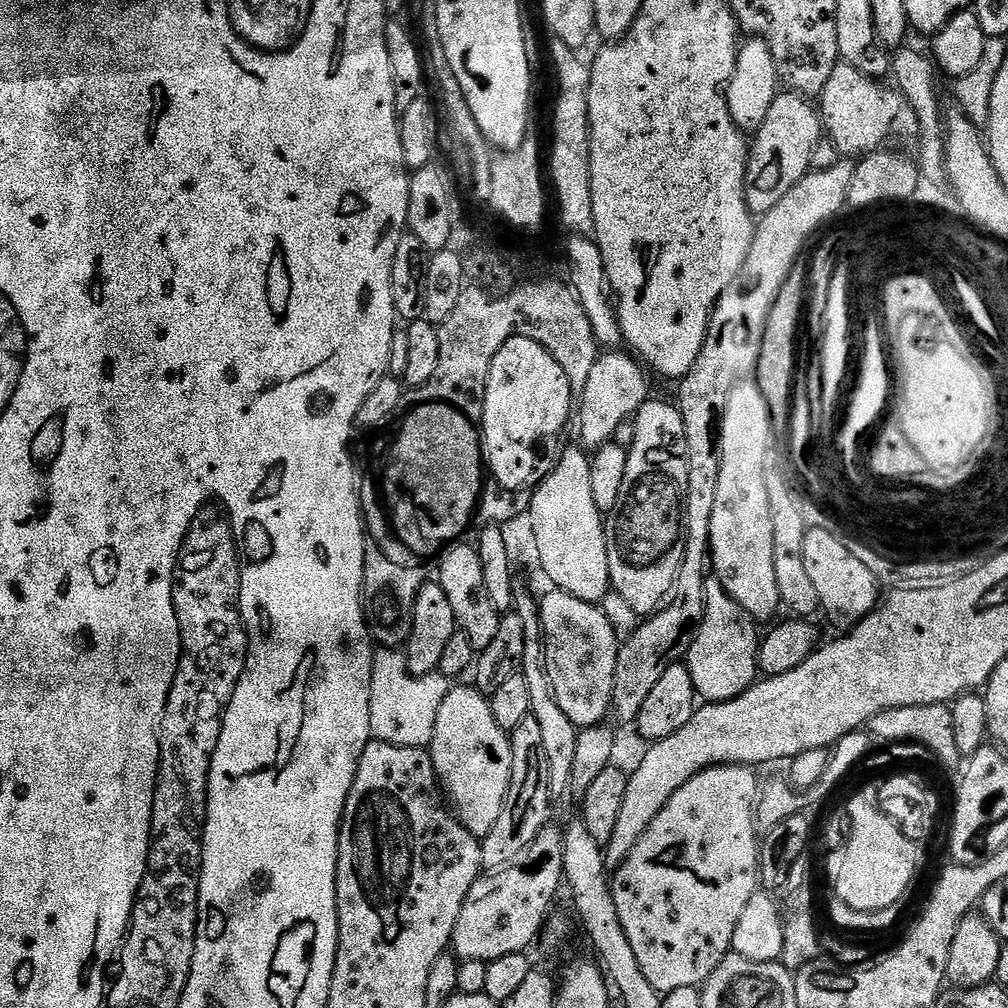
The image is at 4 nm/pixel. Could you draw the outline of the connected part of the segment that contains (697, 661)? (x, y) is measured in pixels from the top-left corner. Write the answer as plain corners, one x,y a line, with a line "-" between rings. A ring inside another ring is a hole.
715,578
706,579
706,614
696,631
694,642
690,646
686,663
690,670
690,678
696,687
696,695
701,701
709,704
721,704
727,700
738,698
751,684
758,679
760,667
760,642
761,633
758,631
757,621
753,620
751,614
742,610
738,602
734,600
727,590

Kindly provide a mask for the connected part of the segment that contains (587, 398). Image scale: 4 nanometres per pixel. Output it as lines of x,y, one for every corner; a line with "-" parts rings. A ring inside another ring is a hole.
609,351
599,355
596,359
594,367
590,370
589,381
586,384
586,390
580,397
578,406
578,416
580,412
580,440
579,443
585,449
595,450
604,444
613,443
613,436
618,426
622,426
627,420
633,419
636,411
650,398
650,386
646,378
647,371
643,365
629,353

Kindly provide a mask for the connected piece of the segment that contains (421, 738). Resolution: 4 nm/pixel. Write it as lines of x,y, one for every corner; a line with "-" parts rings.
380,648
372,657
370,678
370,730
373,737
394,746
428,748
434,734
434,722
438,722
442,698
446,698
453,686
453,681
439,670
425,676
412,676
408,657
403,651

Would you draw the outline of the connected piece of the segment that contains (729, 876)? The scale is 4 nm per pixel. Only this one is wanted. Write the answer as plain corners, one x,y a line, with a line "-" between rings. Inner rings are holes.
718,764
715,768
706,768
694,778
690,778
690,782
686,782
686,786
682,786
682,790
678,790
678,794
674,794
670,802
666,802
666,810
662,810
662,814
658,814
658,818
650,822
650,830
646,830
646,834
638,838
638,846
630,850
628,857
620,863
620,867
615,869
611,877
610,891
614,898
614,906
618,906
618,918
622,922
622,930
626,930
626,938
630,938
630,947
634,949
634,954
638,957
638,966
642,966
642,974
646,974
650,986
654,986
654,990
662,994
683,988
700,988
706,983
710,974
718,970
720,963
732,951
734,930
738,930
738,918
742,918
742,910
746,910
746,902
750,902
750,898
757,895
761,887
760,846
762,840
759,835
756,837
756,832
758,833
756,806
762,784
761,781
756,781
756,776
752,772
755,771
751,767
742,764

